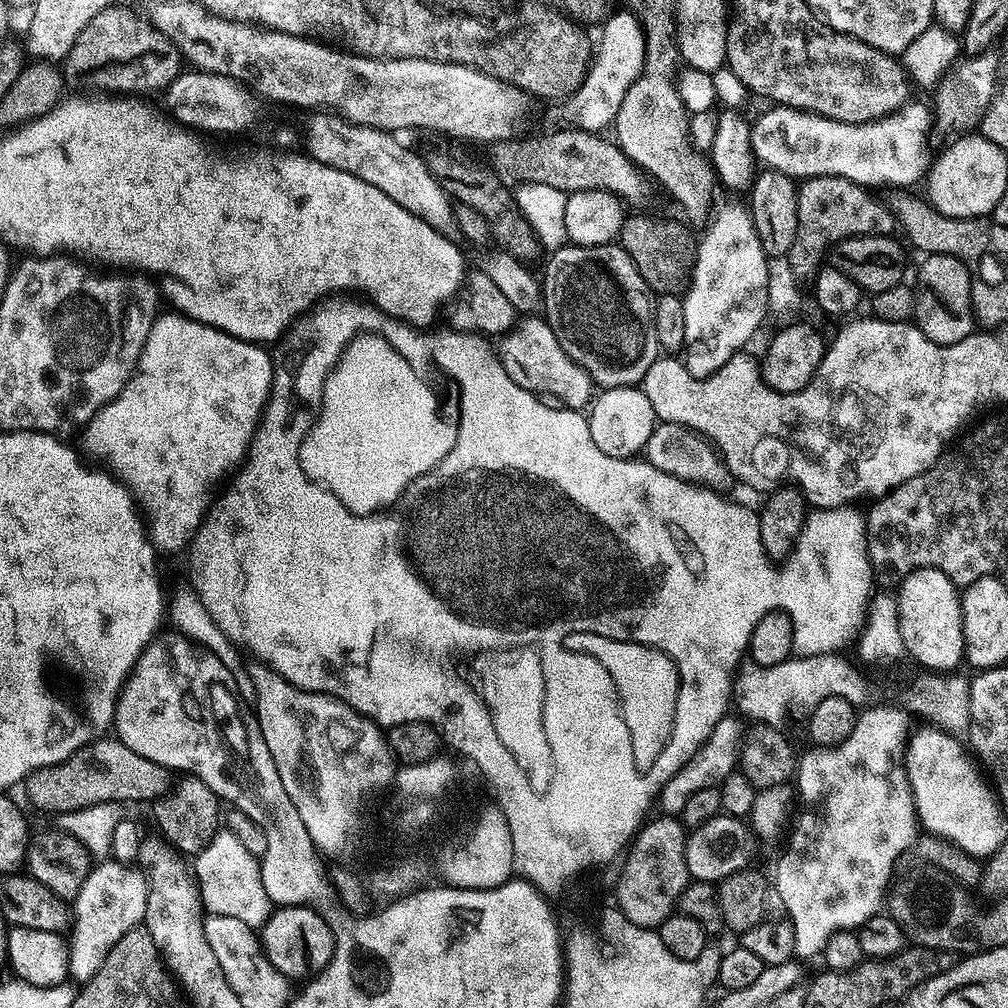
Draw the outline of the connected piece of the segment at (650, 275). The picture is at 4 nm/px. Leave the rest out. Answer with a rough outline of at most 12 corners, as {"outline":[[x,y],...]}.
{"outline":[[629,215],[620,247],[653,293],[689,283],[694,240],[672,220]]}

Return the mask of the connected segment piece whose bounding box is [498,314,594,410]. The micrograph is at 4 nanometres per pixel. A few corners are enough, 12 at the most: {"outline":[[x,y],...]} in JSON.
{"outline":[[528,314],[499,337],[522,390],[573,410],[593,403],[592,379]]}

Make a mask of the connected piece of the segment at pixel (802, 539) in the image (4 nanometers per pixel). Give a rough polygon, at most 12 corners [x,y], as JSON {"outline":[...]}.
{"outline":[[859,507],[804,517],[776,576],[794,650],[839,653],[872,596]]}

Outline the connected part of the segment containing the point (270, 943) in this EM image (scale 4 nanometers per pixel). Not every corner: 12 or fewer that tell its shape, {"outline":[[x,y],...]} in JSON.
{"outline":[[277,907],[258,935],[292,982],[323,970],[336,949],[313,908]]}

